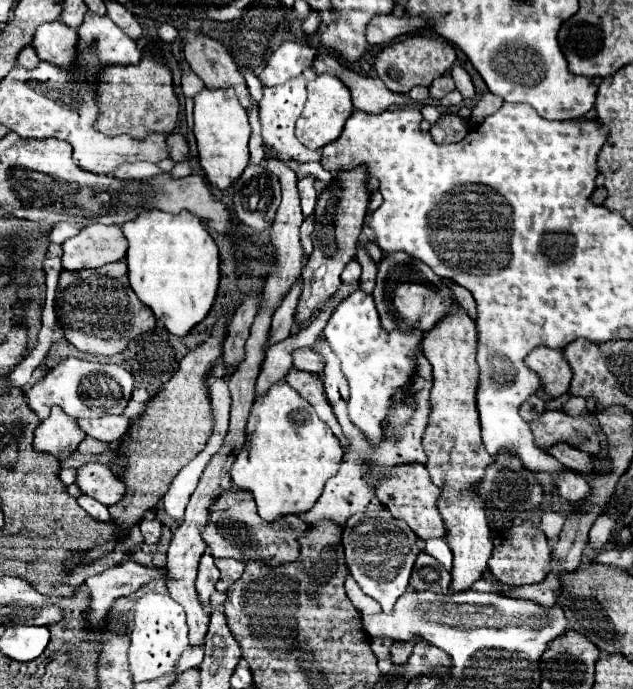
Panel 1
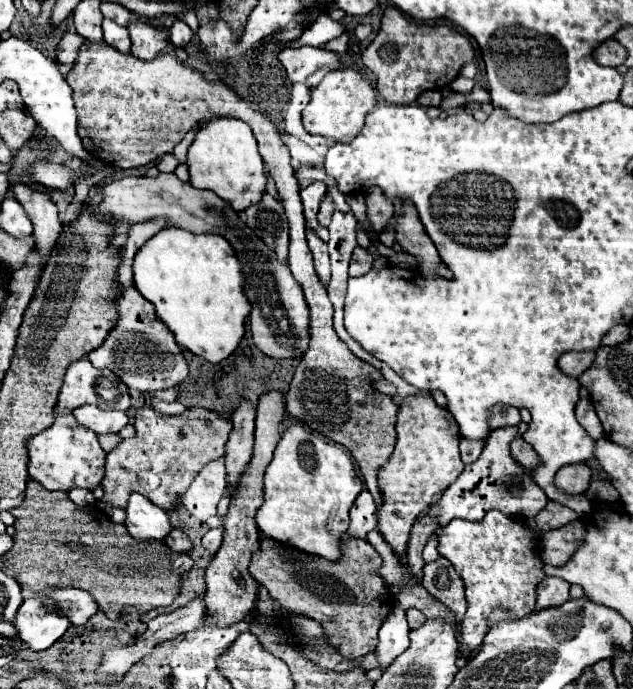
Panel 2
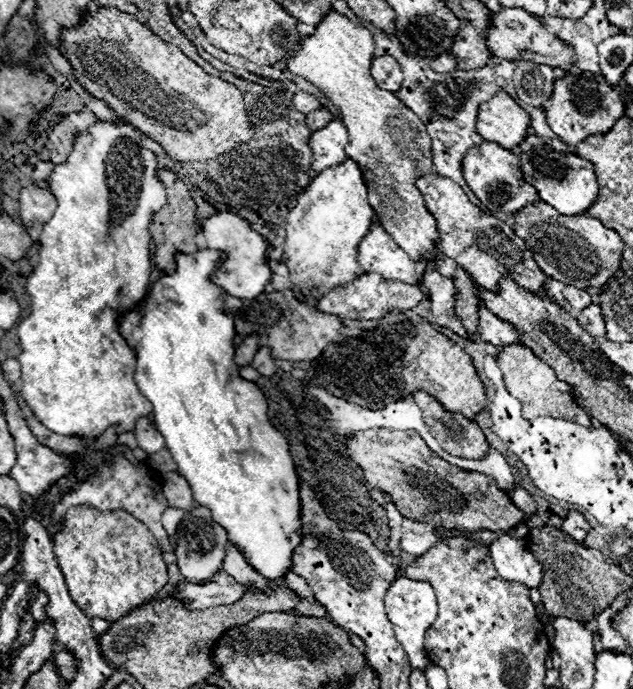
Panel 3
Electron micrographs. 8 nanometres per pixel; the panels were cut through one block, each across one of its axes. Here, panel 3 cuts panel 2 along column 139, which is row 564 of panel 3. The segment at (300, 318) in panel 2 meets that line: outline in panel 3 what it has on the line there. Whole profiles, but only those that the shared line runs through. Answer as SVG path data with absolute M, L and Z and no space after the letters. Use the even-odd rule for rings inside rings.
M198 506L194 510L188 510L176 532L174 552L176 552L176 564L180 568L180 574L192 582L202 582L202 580L212 578L222 568L224 552L228 546L226 542L230 542L226 538L226 530L218 522L212 520L212 514L208 508Z

